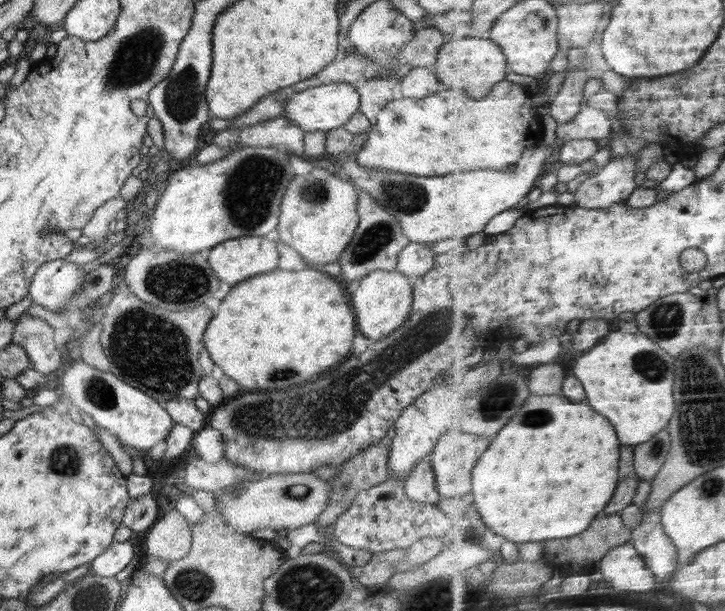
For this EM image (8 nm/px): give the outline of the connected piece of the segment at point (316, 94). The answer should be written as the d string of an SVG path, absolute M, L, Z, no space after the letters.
M332 83L310 87L287 96L282 116L295 122L305 133L340 128L360 108L360 95L351 83Z

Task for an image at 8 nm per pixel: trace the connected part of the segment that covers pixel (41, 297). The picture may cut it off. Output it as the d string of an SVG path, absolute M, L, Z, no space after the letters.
M66 259L51 260L34 273L28 297L49 311L62 314L75 294L81 291L85 274L80 265Z

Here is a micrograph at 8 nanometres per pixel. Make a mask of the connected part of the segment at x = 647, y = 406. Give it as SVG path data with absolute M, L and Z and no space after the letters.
M616 328L604 342L578 356L573 372L583 382L590 404L594 404L598 412L614 420L618 434L622 436L622 444L638 446L648 443L659 432L668 429L676 414L676 398L674 398L676 358L650 336L640 332L634 334L621 332Z

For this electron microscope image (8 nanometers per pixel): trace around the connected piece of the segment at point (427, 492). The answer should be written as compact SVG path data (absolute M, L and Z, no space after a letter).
M430 455L425 456L410 471L404 482L404 491L408 499L422 504L443 504L436 490L436 477L431 467Z

